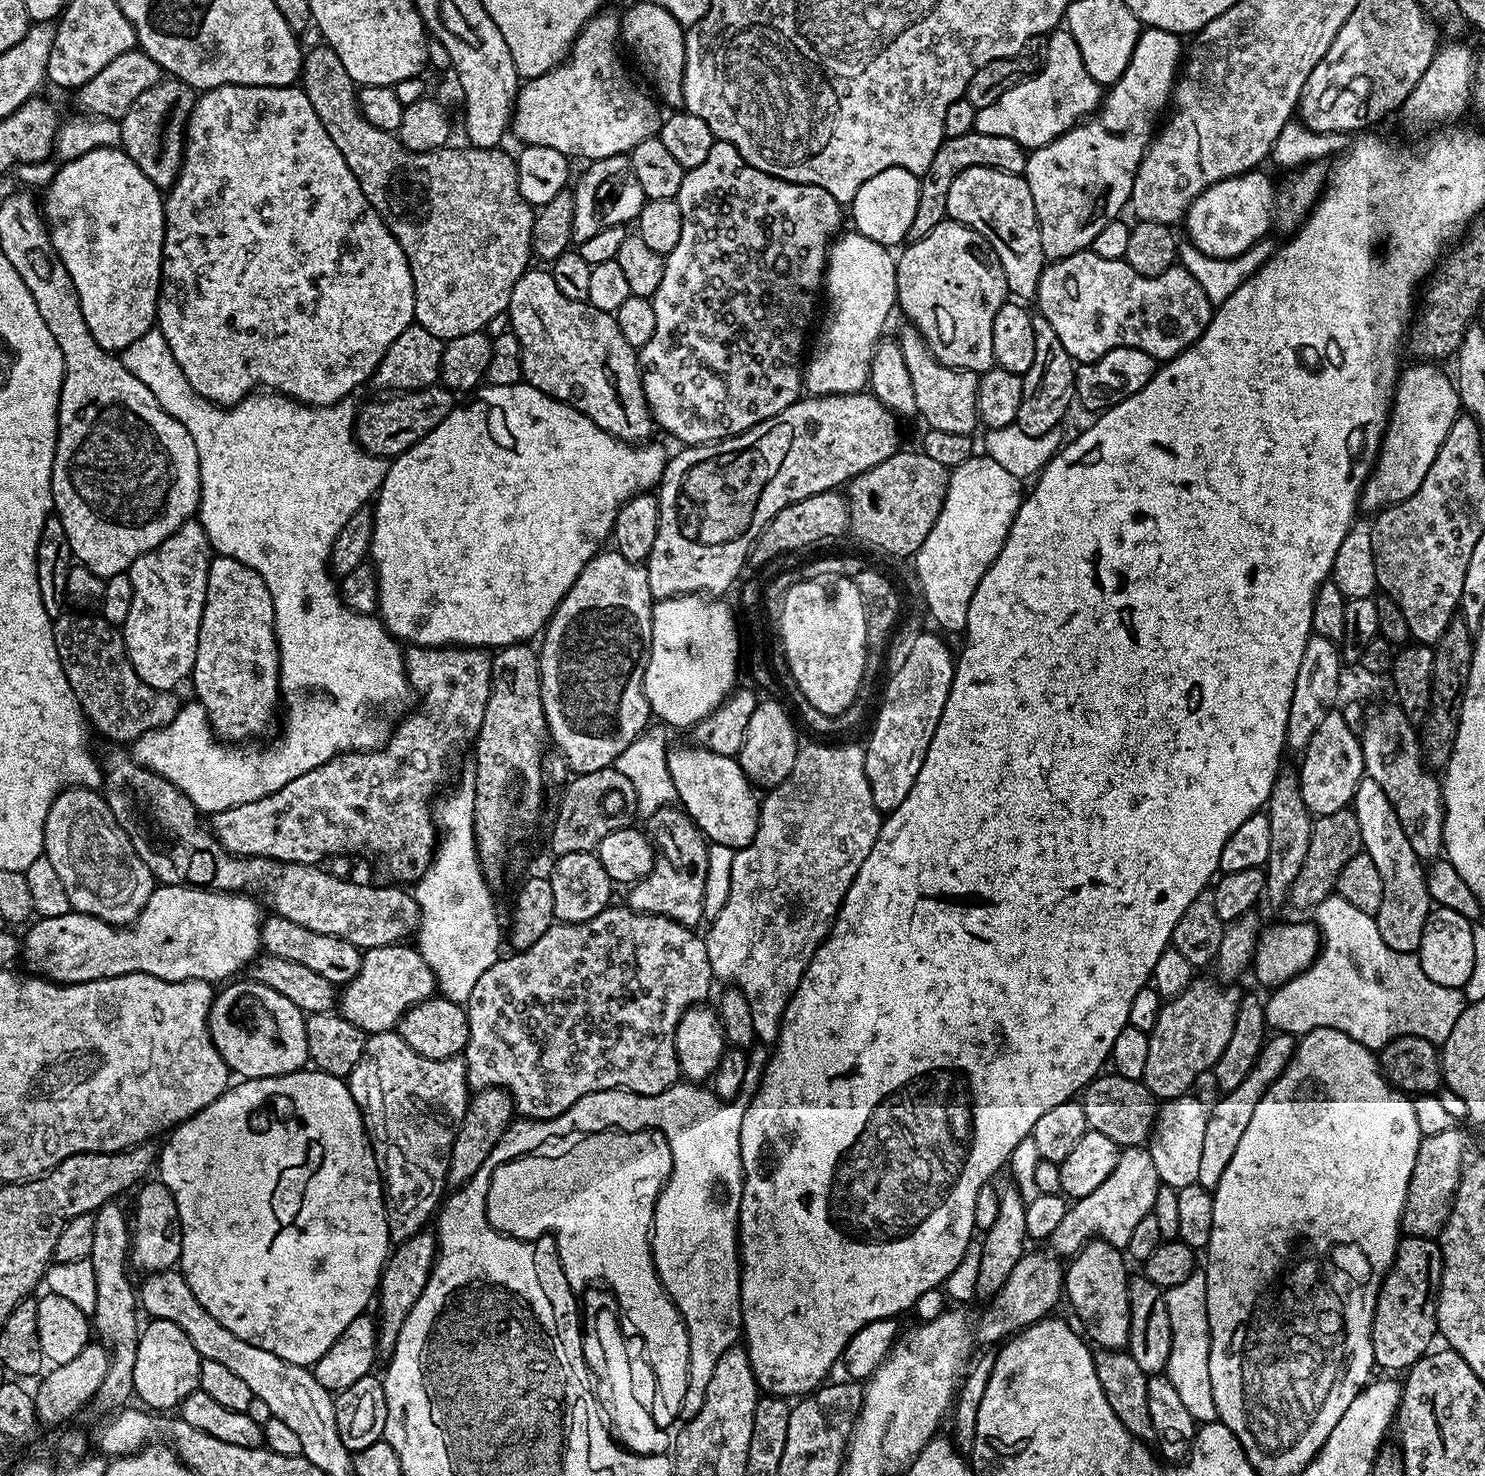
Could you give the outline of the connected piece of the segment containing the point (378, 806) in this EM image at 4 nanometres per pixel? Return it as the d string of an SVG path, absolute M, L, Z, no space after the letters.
M409 647L404 652L404 672L408 675L409 689L420 695L420 709L393 727L384 747L373 748L370 752L341 752L330 762L294 778L294 782L286 782L286 786L274 794L211 813L212 835L233 856L265 856L267 860L286 864L319 865L327 856L357 852L360 856L376 859L377 881L389 886L415 885L431 867L438 847L432 795L448 776L452 748L471 745L480 733L482 718L486 718L486 704L492 689L492 659L482 648Z

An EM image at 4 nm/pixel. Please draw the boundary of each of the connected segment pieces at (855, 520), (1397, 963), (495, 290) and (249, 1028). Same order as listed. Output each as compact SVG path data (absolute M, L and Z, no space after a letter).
M897 450L878 466L848 481L848 526L851 535L856 535L866 547L877 548L888 556L912 558L926 542L926 534L930 534L942 510L950 472L934 458L926 458L922 450L904 451Z
M1335 894L1326 897L1326 899L1314 909L1314 916L1316 916L1314 917L1314 923L1316 927L1320 929L1320 938L1322 941L1320 945L1320 955L1316 957L1316 961L1313 962L1312 965L1303 969L1303 971L1292 980L1286 981L1285 984L1275 989L1275 991L1269 995L1272 997L1267 997L1264 1013L1268 1019L1269 1029L1275 1030L1277 1033L1291 1033L1292 1036L1299 1038L1310 1030L1329 1028L1330 1030L1338 1030L1342 1034L1354 1038L1354 1042L1358 1042L1362 1046L1373 1050L1385 1048L1388 1043L1399 1036L1426 1038L1431 1044L1437 1046L1443 1045L1444 1040L1450 1038L1450 1030L1454 1030L1454 1022L1458 1022L1458 1018L1462 1018L1462 1010L1466 1007L1464 993L1461 989L1451 988L1450 986L1438 986L1434 982L1430 982L1430 978L1426 978L1426 974L1422 970L1419 955L1413 953L1399 953L1397 950L1390 950L1390 947L1386 946L1382 940L1382 935L1378 932L1375 916L1362 914L1362 910L1350 906L1350 902L1346 902L1346 898Z
M317 43L317 48L312 48L303 53L300 66L299 83L302 85L306 98L310 98L310 106L314 106L314 114L318 114L318 122L326 126L326 134L334 141L334 146L338 146L338 151L342 158L346 158L346 166L350 166L350 174L358 178L358 186L362 186L362 194L366 194L366 202L374 206L374 210L382 218L384 225L394 234L398 246L402 246L402 254L406 254L406 262L410 266L412 275L412 285L414 286L414 320L421 324L430 334L434 334L439 340L445 342L458 338L461 334L474 334L475 332L485 331L491 320L496 320L505 315L510 302L510 290L518 278L527 272L530 267L532 254L532 227L536 217L533 205L522 198L518 190L518 170L516 169L516 156L513 153L503 152L503 147L478 148L475 146L463 146L464 148L452 148L445 146L438 150L429 152L411 152L402 146L400 139L393 133L378 130L378 126L370 126L362 114L360 104L356 100L358 86L350 78L346 66L342 66L342 58L334 54L334 50L326 43Z
M247 978L241 979L241 984L229 983L215 993L212 1009L208 1015L208 1029L212 1035L218 1054L226 1062L226 1066L237 1077L246 1080L257 1080L267 1076L285 1076L291 1072L301 1071L309 1063L308 1046L306 1044L305 1013L290 1002L290 998L282 998L278 990L270 990L270 986L262 986Z

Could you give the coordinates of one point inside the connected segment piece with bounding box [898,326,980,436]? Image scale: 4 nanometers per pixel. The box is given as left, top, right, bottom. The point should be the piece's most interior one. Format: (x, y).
(945, 397)

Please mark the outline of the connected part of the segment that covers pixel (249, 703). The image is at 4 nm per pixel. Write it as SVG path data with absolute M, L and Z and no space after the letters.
M213 555L206 582L206 602L202 610L202 622L198 630L198 650L190 677L190 685L196 691L195 699L206 710L213 732L224 742L248 742L260 738L272 724L276 708L281 707L280 647L276 641L274 602L266 582L250 566L229 556Z

